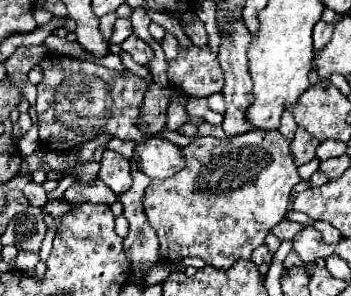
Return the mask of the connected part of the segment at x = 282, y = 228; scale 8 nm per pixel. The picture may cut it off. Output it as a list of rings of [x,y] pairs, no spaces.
[[[283,219],[281,223],[277,223],[277,225],[271,229],[271,233],[273,233],[275,237],[279,237],[281,241],[287,241],[293,240],[301,229],[303,229],[303,225],[299,225],[299,223],[291,223],[289,219]]]

